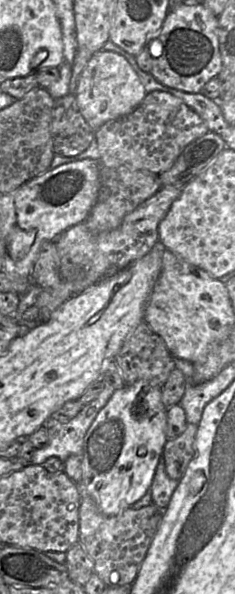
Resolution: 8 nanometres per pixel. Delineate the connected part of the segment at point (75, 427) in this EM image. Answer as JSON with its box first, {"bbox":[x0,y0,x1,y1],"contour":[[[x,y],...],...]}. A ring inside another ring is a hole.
{"bbox":[30,384,114,465],"contour":[[[105,384],[98,397],[86,404],[75,417],[48,429],[47,445],[33,451],[30,463],[41,465],[50,457],[58,457],[62,462],[71,455],[82,457],[85,435],[114,391],[110,384]]]}

